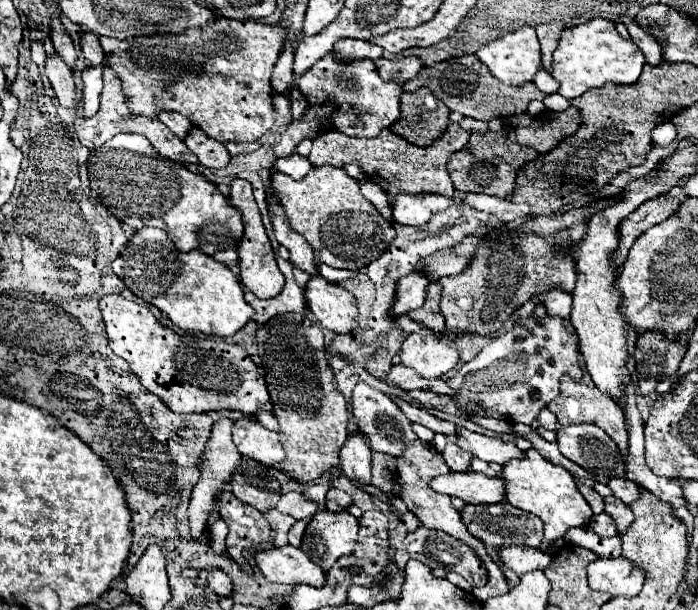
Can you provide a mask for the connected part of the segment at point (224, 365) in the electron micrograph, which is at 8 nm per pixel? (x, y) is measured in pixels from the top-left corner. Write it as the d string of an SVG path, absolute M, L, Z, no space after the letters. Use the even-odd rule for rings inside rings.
M120 294L102 296L100 312L112 352L124 358L142 386L156 394L172 412L240 410L250 416L260 406L272 412L264 376L242 346L200 334L178 334L162 326L148 306L140 306Z

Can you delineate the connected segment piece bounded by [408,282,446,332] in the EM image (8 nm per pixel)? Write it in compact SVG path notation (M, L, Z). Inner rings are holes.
M430 282L428 290L426 290L426 300L424 306L418 310L412 310L408 316L412 320L416 320L418 324L434 330L434 332L444 332L446 324L444 324L444 316L440 312L440 292L442 292L442 284L440 282Z

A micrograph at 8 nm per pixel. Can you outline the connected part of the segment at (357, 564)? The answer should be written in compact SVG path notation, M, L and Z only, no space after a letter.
M370 510L360 520L354 554L340 558L338 566L350 572L352 584L372 586L374 578L390 564L388 548L388 518L380 510Z

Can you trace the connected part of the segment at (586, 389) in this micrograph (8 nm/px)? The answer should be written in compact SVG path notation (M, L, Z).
M584 372L582 380L572 380L568 376L564 376L560 380L560 396L548 404L548 410L556 414L558 422L568 426L568 424L580 424L580 422L592 422L598 424L616 444L620 450L628 448L628 432L626 432L626 422L624 422L624 414L622 408L610 400L610 396L602 394L596 384L590 380L590 376Z

